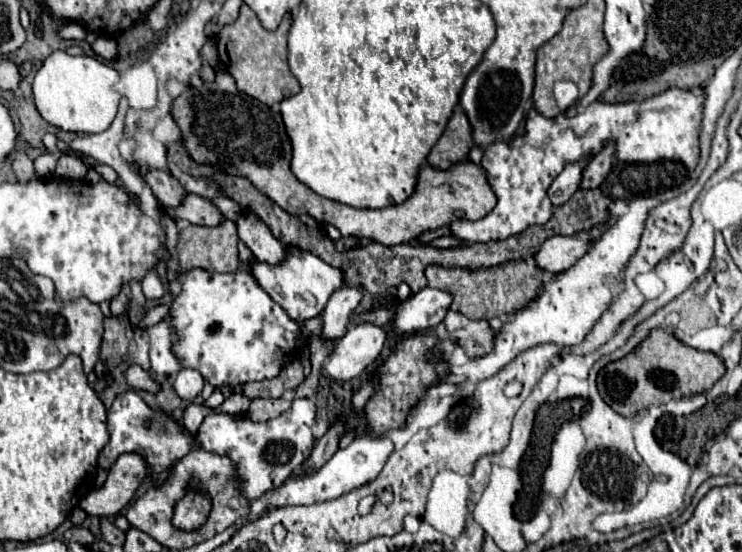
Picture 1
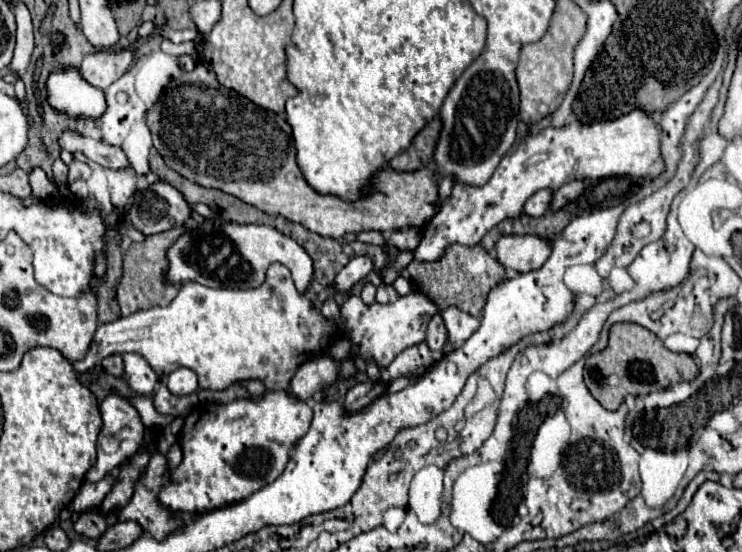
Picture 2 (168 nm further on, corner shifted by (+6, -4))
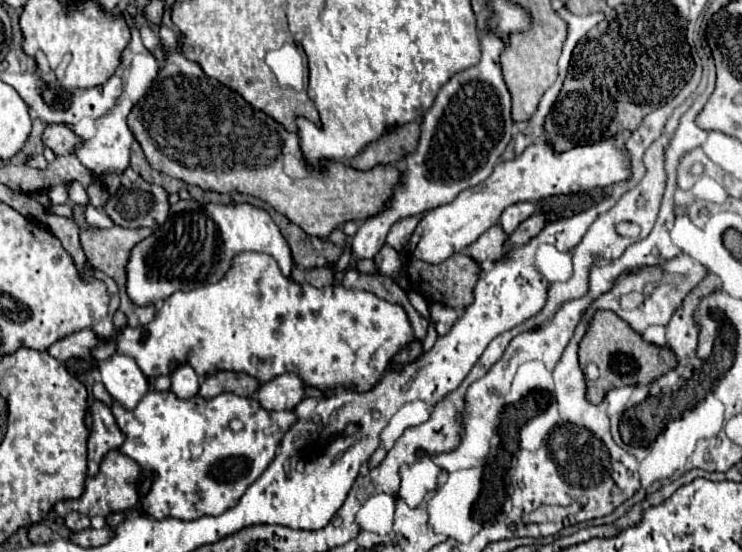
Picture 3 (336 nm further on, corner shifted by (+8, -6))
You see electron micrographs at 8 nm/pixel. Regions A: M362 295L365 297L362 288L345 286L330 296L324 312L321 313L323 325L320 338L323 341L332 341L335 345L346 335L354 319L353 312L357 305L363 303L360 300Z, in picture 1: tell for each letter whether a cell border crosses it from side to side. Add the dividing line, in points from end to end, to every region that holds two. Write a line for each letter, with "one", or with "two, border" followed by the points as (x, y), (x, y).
A: one

